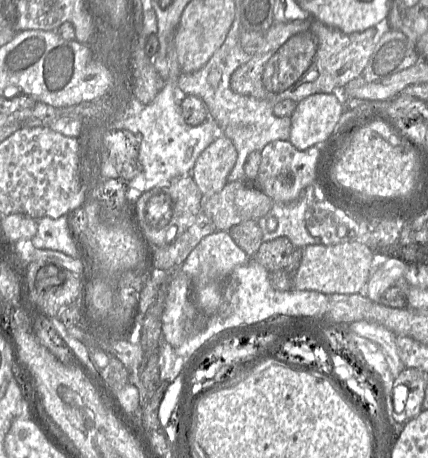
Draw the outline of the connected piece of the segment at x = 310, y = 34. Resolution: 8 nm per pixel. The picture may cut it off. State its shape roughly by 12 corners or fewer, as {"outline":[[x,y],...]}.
{"outline":[[274,23],[231,89],[270,103],[338,93],[383,31]]}

